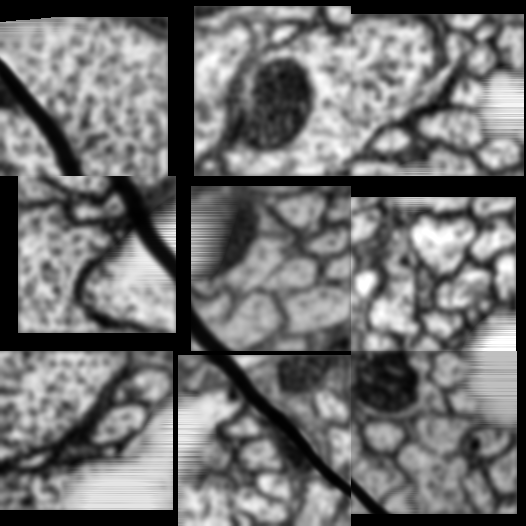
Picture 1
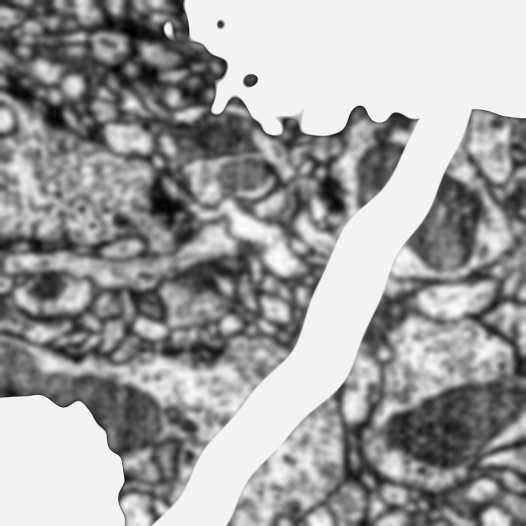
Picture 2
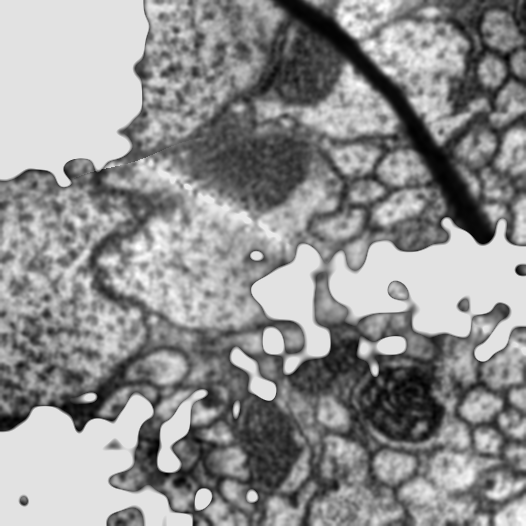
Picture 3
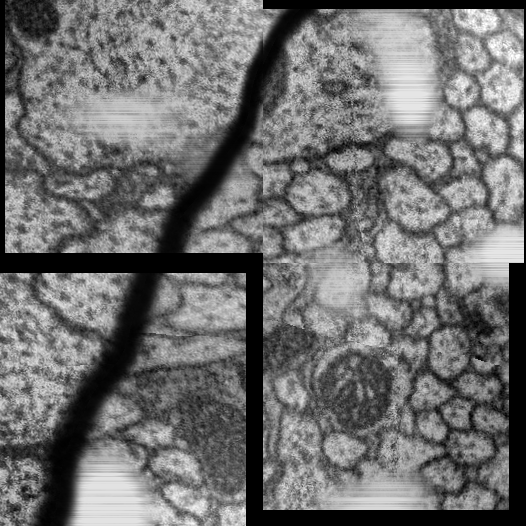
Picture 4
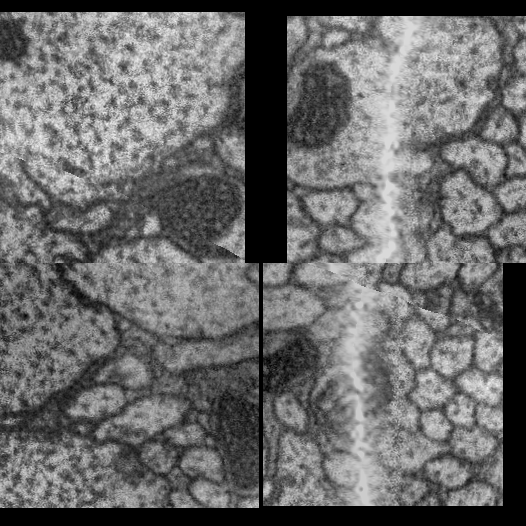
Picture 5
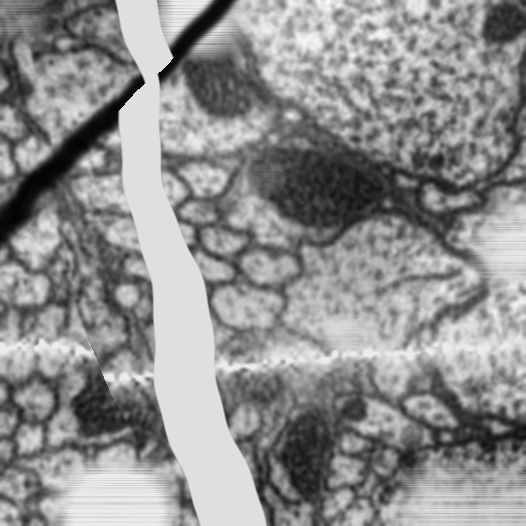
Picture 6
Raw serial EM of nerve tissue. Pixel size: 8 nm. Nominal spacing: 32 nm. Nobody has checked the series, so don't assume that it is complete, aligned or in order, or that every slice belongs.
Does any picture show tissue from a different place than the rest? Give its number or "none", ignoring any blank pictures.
2

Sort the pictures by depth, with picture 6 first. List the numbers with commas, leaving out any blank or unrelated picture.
6, 3, 1, 5, 4

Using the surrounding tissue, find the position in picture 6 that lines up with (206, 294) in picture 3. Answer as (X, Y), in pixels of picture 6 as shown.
(375, 309)

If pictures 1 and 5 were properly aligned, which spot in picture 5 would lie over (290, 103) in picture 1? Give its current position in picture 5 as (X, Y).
(333, 107)

